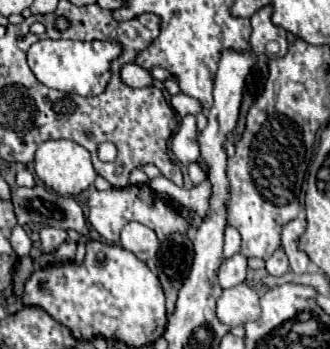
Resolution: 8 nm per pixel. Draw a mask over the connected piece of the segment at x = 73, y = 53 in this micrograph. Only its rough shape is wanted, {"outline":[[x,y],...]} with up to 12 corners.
{"outline":[[39,40],[27,52],[35,78],[97,96],[109,82],[113,42]]}

